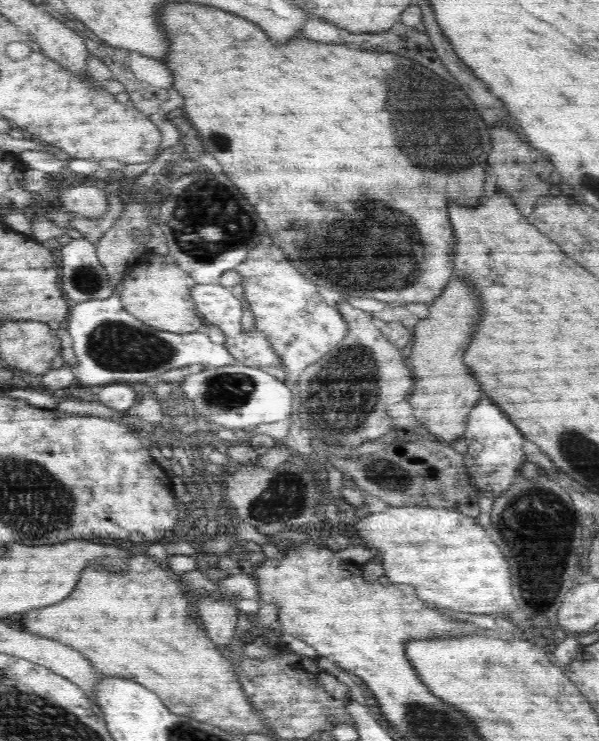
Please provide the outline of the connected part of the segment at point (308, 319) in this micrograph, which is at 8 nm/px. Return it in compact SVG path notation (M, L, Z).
M264 234L258 242L258 246L254 246L248 254L248 260L244 260L236 266L236 272L242 275L242 285L245 291L245 300L249 303L249 307L255 319L254 327L258 329L258 333L266 336L274 351L282 358L282 367L288 376L288 382L298 382L302 370L312 362L320 360L322 356L329 353L340 341L344 340L348 330L347 322L340 314L340 311L332 306L328 306L320 294L316 284L310 284L306 276L298 272L292 264L288 253L276 245L268 234Z

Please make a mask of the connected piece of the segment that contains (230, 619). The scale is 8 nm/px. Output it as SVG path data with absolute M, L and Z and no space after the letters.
M208 593L200 597L197 607L198 616L210 640L218 647L230 644L234 638L238 610L226 606L223 602L214 601Z

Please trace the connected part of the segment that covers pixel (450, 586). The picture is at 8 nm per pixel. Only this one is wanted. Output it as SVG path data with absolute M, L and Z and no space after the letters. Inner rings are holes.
M410 505L389 507L385 512L367 514L354 527L363 541L362 544L378 551L374 560L381 562L389 582L414 586L416 594L423 602L448 612L459 611L472 615L508 617L519 611L512 594L511 571L506 558L488 538L486 530L471 516L452 509Z

